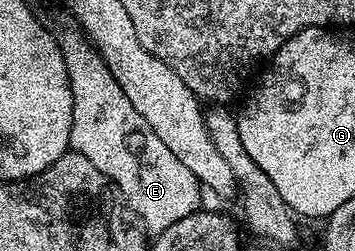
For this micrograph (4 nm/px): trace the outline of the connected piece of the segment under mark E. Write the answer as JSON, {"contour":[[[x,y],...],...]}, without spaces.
{"contour":[[[62,30],[57,31],[56,37],[72,88],[70,150],[88,156],[88,160],[114,183],[121,197],[130,201],[130,210],[143,222],[141,225],[147,235],[162,234],[164,228],[172,228],[176,220],[184,220],[184,216],[199,209],[203,187],[199,186],[196,176],[172,156],[160,136],[148,128],[148,120],[132,108],[128,96],[124,96],[124,88],[116,84],[112,72],[108,72],[104,60],[86,35]]]}

